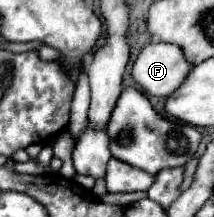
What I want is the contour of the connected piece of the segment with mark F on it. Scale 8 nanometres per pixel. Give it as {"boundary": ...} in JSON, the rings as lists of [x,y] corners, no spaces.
{"boundary":[[[152,42],[142,48],[132,76],[148,96],[170,96],[190,74],[192,64],[176,44]]]}

